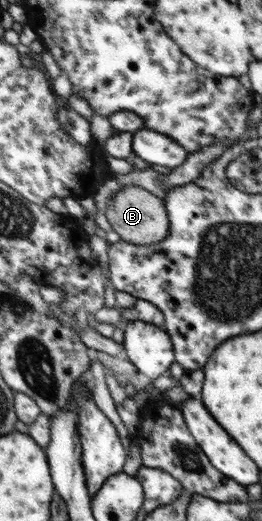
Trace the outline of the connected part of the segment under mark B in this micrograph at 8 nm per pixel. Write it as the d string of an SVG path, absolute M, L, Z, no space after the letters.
M123 187L108 201L105 215L113 230L126 243L138 246L159 243L169 233L170 221L164 200L142 187Z

